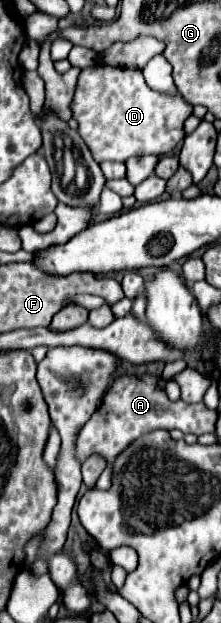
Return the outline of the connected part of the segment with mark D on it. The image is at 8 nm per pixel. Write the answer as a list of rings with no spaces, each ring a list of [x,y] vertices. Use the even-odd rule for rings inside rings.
[[[94,64],[80,72],[70,110],[72,118],[78,122],[78,132],[82,140],[90,148],[92,158],[100,164],[106,160],[126,162],[132,156],[144,156],[144,154],[156,154],[156,156],[170,154],[174,146],[184,138],[184,120],[192,114],[192,104],[186,104],[186,100],[180,94],[154,92],[144,82],[144,76],[138,68],[116,68],[108,64]]]

